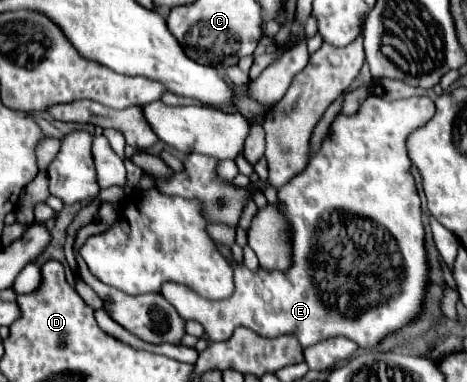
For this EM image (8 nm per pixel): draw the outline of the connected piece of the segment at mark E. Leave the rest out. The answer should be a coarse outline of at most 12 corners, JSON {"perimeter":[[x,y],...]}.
{"perimeter":[[366,97],[278,191],[286,273],[162,295],[242,325],[374,349],[424,313],[404,141],[430,97]]}

